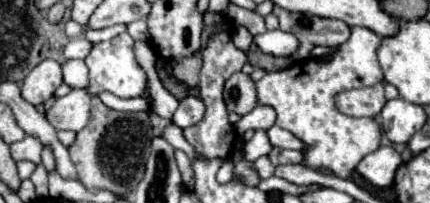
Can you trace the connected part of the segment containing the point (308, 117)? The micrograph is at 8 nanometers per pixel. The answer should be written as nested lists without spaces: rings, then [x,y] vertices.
[[[352,27],[346,43],[338,45],[336,53],[326,59],[310,57],[294,63],[288,69],[266,73],[258,83],[258,103],[270,105],[276,111],[276,125],[294,133],[302,143],[302,165],[310,169],[326,169],[334,177],[350,179],[360,159],[380,147],[380,125],[370,117],[348,117],[338,113],[336,95],[360,85],[376,85],[384,79],[378,65],[376,49],[382,43],[376,33],[364,27]]]

